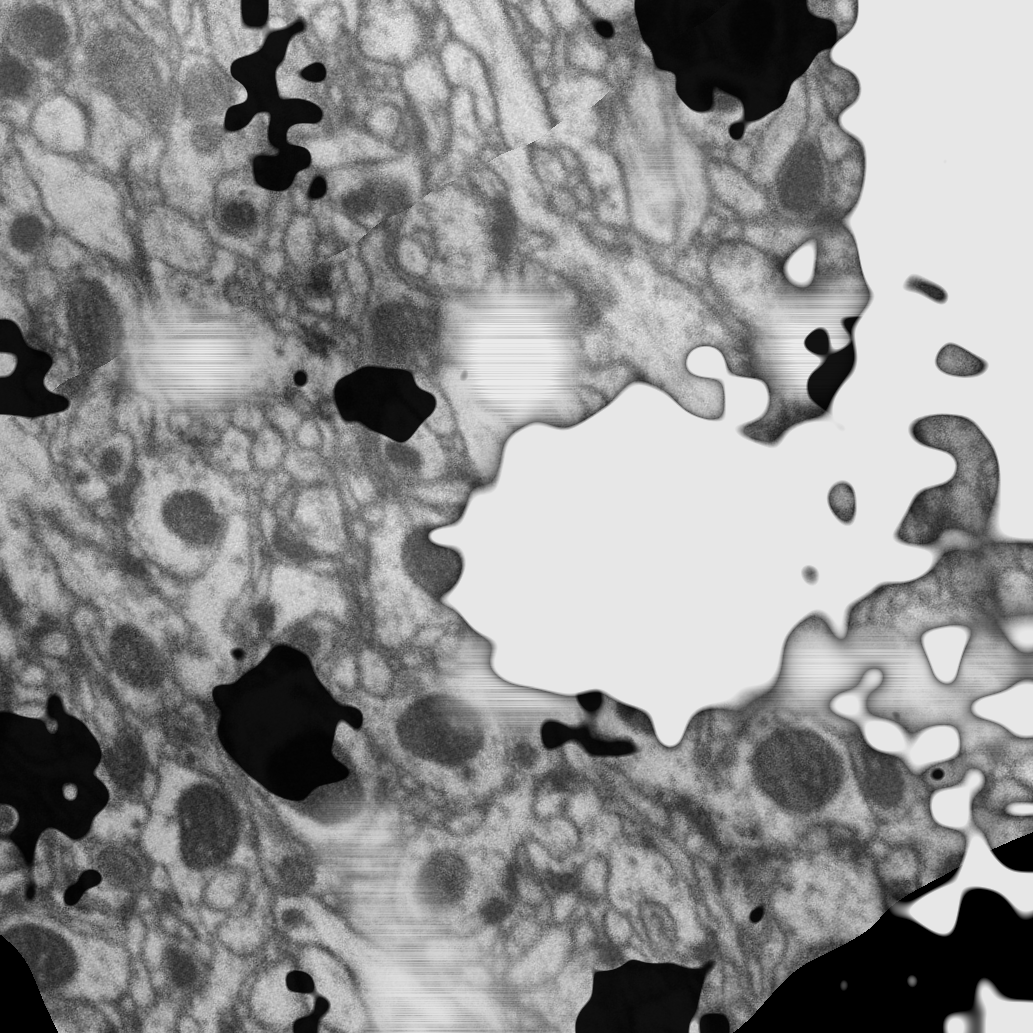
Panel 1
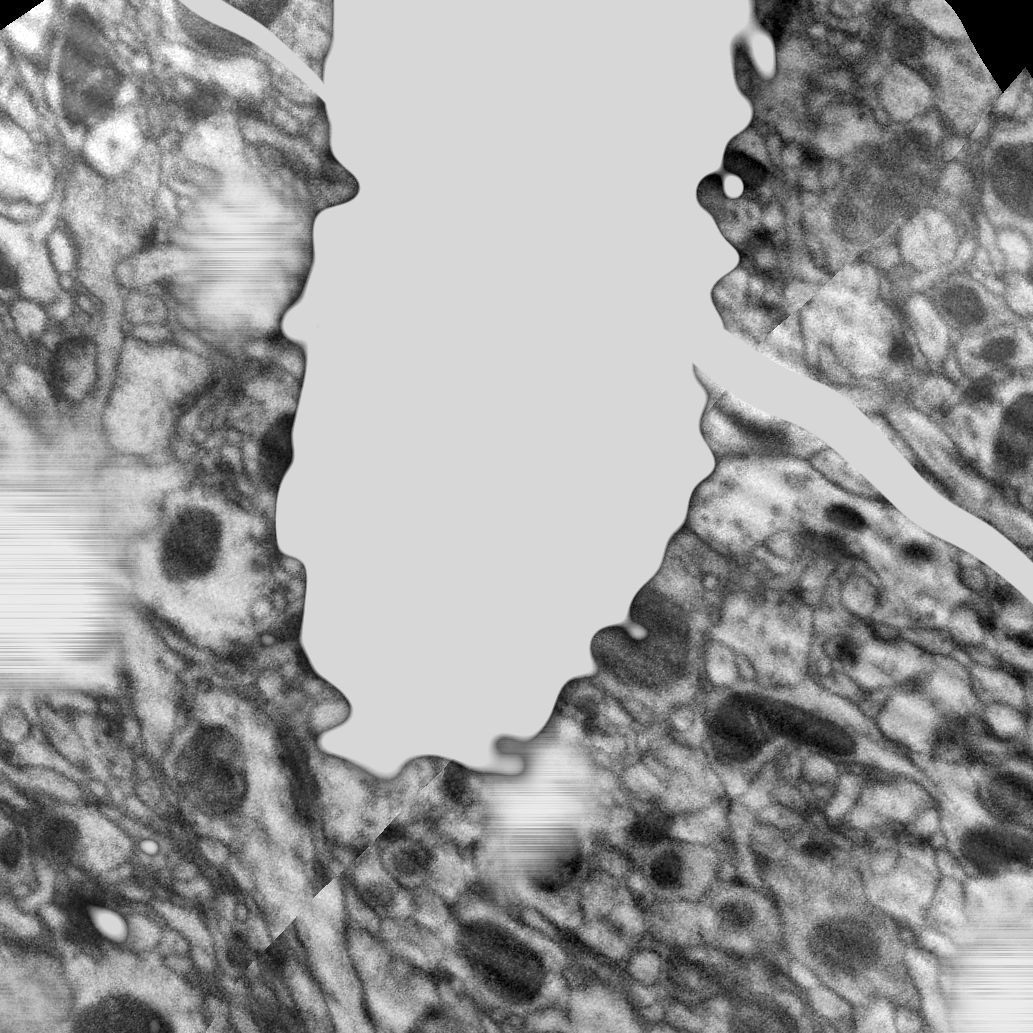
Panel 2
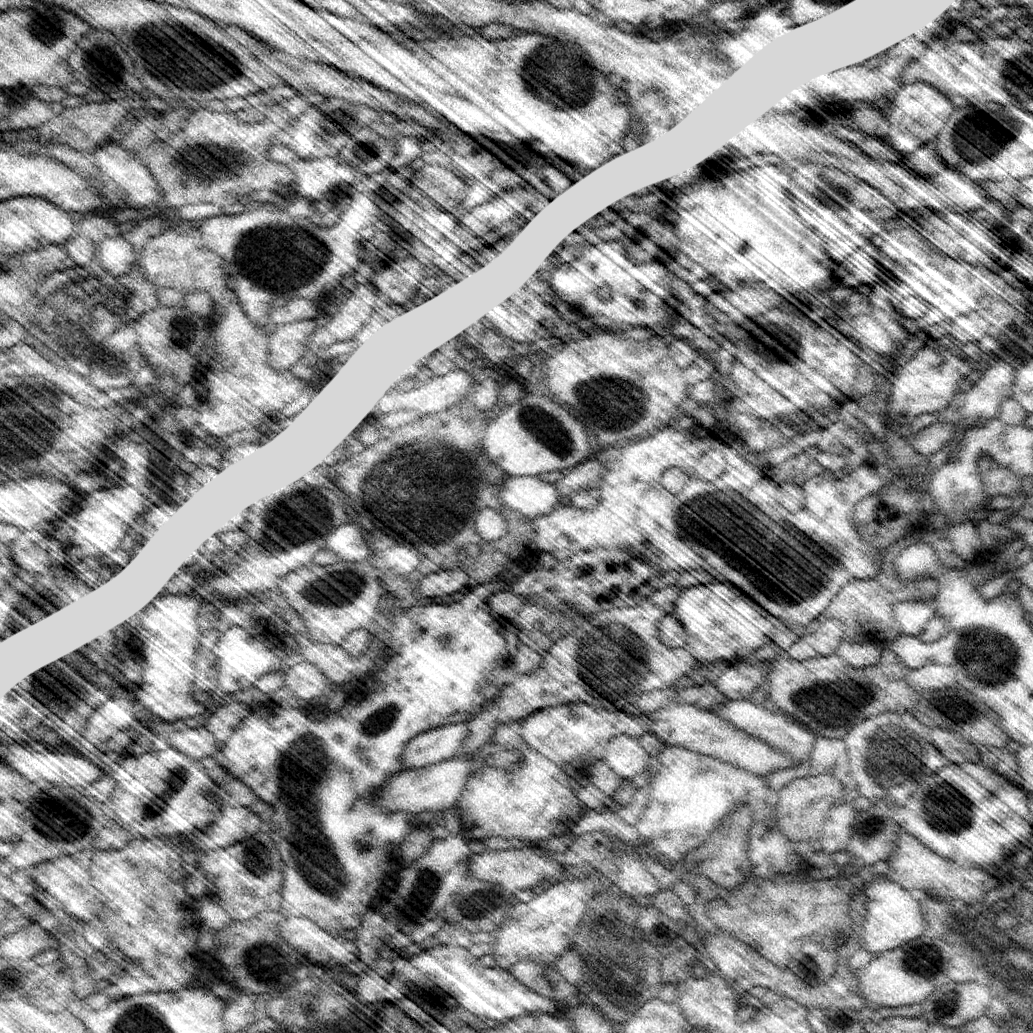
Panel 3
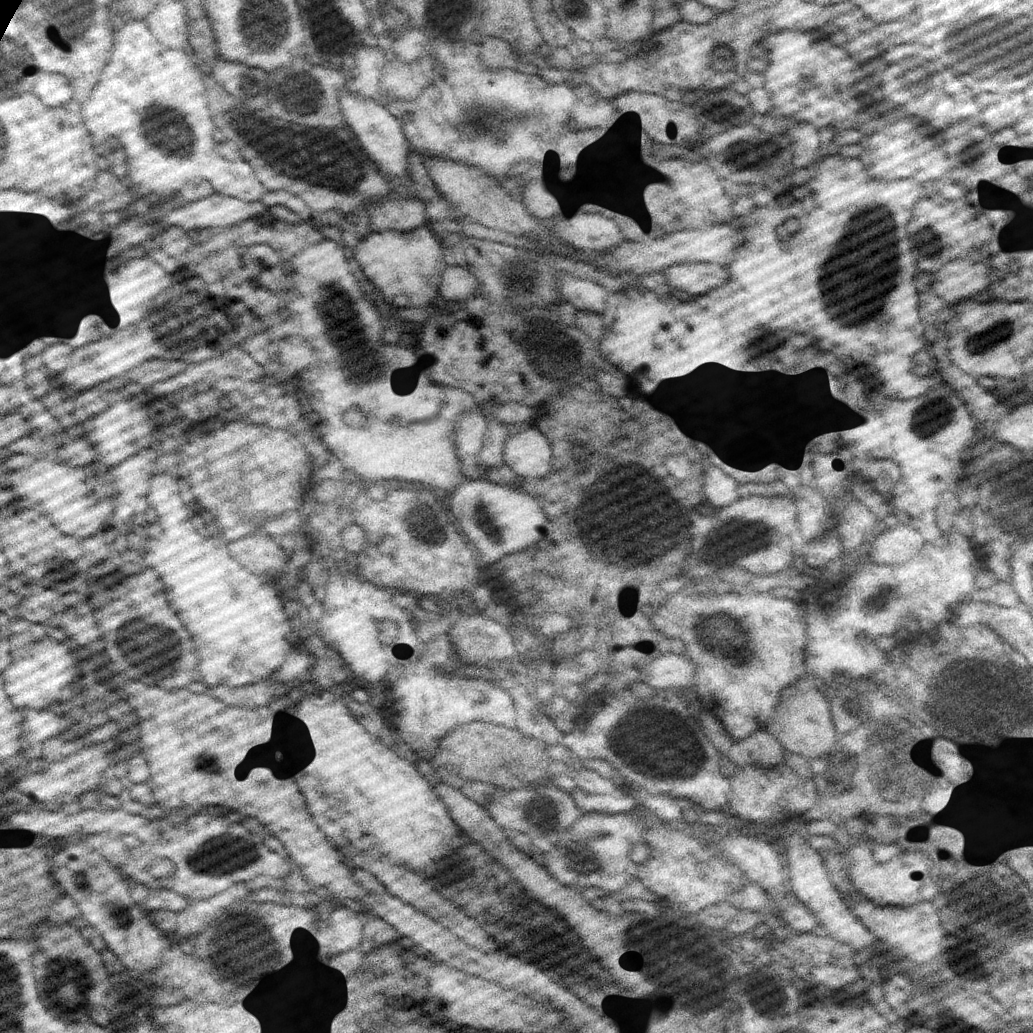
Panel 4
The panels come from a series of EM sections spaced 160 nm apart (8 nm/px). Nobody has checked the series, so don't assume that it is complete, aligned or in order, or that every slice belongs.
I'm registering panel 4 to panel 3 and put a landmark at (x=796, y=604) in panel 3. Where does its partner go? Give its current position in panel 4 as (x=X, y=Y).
(x=329, y=262)

